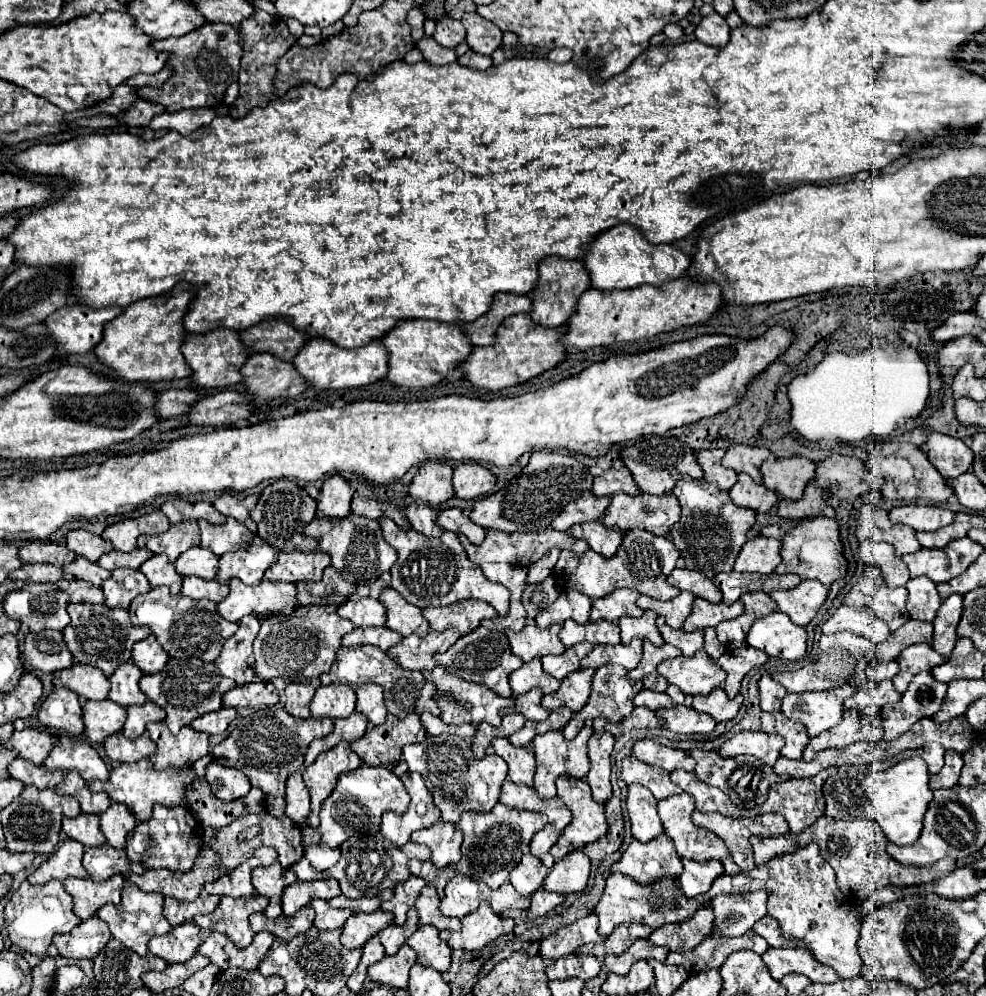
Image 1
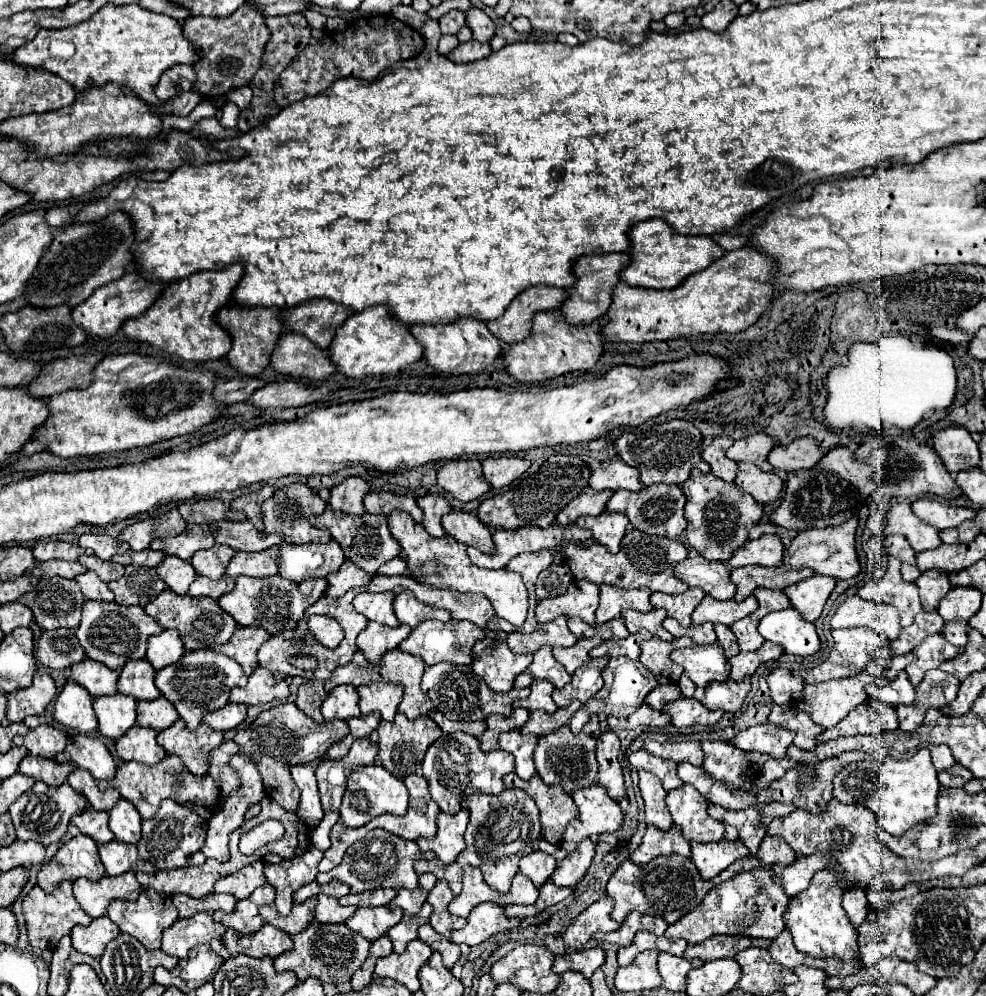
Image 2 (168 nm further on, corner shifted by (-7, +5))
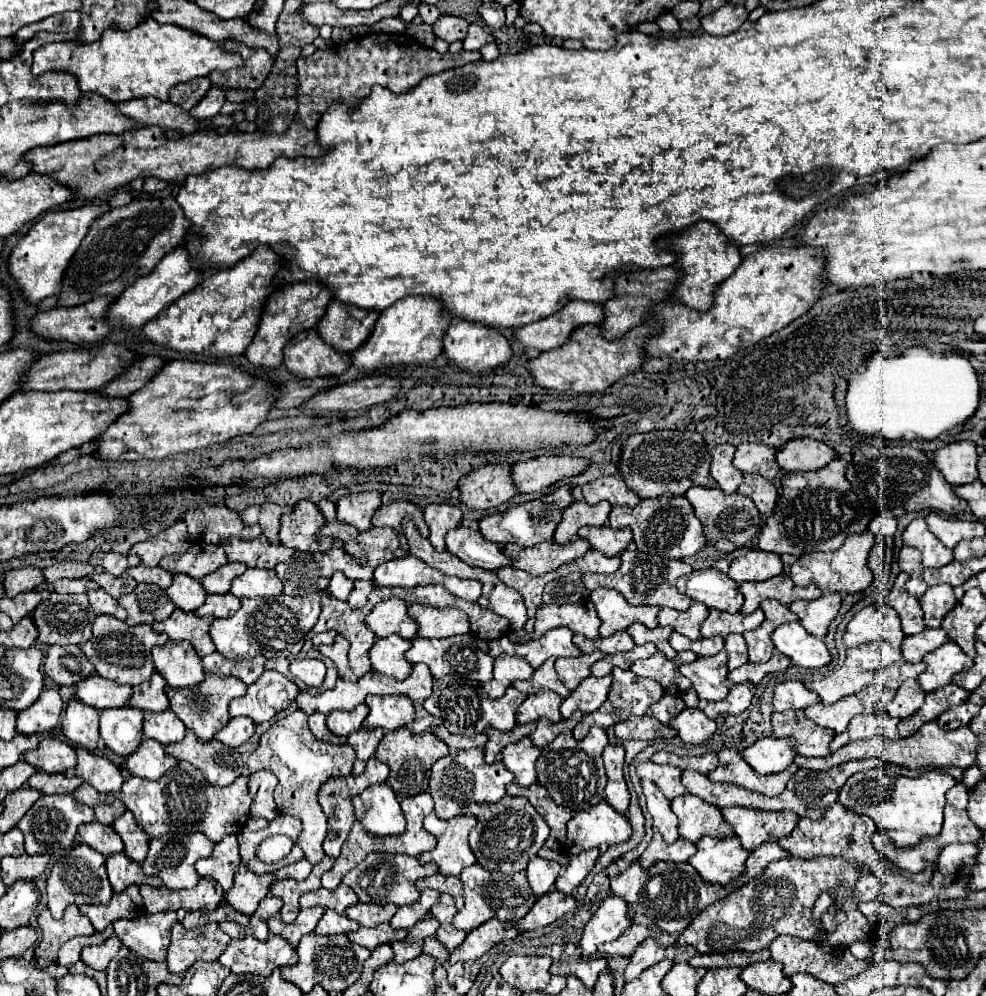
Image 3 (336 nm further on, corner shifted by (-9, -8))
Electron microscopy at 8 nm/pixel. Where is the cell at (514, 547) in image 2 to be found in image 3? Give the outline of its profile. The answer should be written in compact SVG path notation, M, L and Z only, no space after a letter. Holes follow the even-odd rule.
M576 539L570 543L538 543L534 547L522 545L506 545L504 551L512 559L514 569L522 569L532 575L544 575L548 571L558 569L564 563L570 563L582 557L590 549L588 541Z

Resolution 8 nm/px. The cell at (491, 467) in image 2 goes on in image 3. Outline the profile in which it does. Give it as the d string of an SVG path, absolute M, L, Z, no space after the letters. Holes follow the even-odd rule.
M540 455L528 461L518 461L512 465L510 477L518 493L532 493L540 491L562 477L576 475L584 471L588 465L586 459L572 459L572 457L558 457L558 455Z

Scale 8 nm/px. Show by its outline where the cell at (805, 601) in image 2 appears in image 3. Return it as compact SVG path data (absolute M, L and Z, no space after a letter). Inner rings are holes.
M824 593L814 601L802 601L802 599L794 601L790 605L790 611L798 615L800 625L808 633L816 637L824 637L828 631L828 625L832 623L832 619L840 609L840 601L842 599L838 593Z

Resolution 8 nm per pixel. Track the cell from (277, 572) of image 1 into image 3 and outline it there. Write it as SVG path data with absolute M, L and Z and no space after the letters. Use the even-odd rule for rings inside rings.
M330 549L328 553L294 553L294 557L286 563L278 563L274 567L276 575L280 577L280 581L284 583L284 593L286 595L308 595L316 589L324 589L330 583L330 577L334 571L342 571L346 573L346 577L350 579L372 579L372 569L370 567L362 567L356 561L352 561L342 549Z

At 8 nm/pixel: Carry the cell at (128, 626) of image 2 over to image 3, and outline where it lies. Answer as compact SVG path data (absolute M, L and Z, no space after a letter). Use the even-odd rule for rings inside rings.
M98 615L92 625L92 637L82 645L82 651L86 657L90 657L90 663L94 665L96 673L100 677L106 677L110 681L118 681L118 685L140 685L142 681L150 679L154 671L150 649L154 645L166 643L166 633L154 633L150 625L126 625L124 621L112 617L112 615Z

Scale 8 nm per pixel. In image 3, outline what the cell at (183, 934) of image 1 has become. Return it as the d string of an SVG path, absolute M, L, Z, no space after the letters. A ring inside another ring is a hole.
M182 923L172 927L172 941L168 947L168 969L182 975L196 961L216 961L226 949L230 937L218 929L218 923L208 923L196 929L184 929Z

